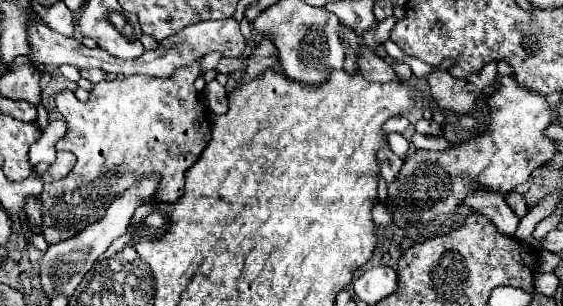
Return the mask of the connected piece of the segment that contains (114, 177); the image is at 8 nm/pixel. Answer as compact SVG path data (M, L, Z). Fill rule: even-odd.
M200 62L178 68L172 78L128 76L122 82L102 80L86 102L80 102L72 90L54 94L56 110L66 120L66 134L58 140L56 150L70 150L78 160L66 178L44 184L42 228L48 244L68 240L90 222L102 218L106 206L148 172L162 174L152 204L176 202L182 196L186 170L200 158L212 138L206 112L194 88L198 74Z

